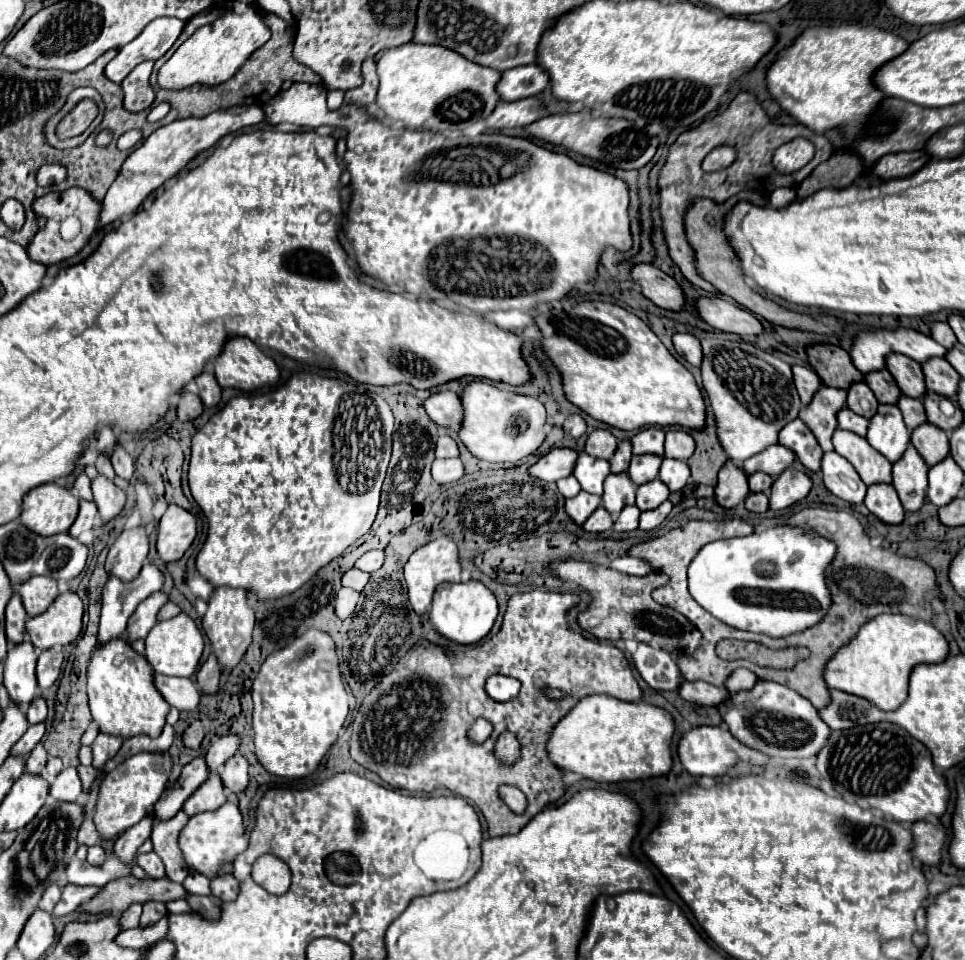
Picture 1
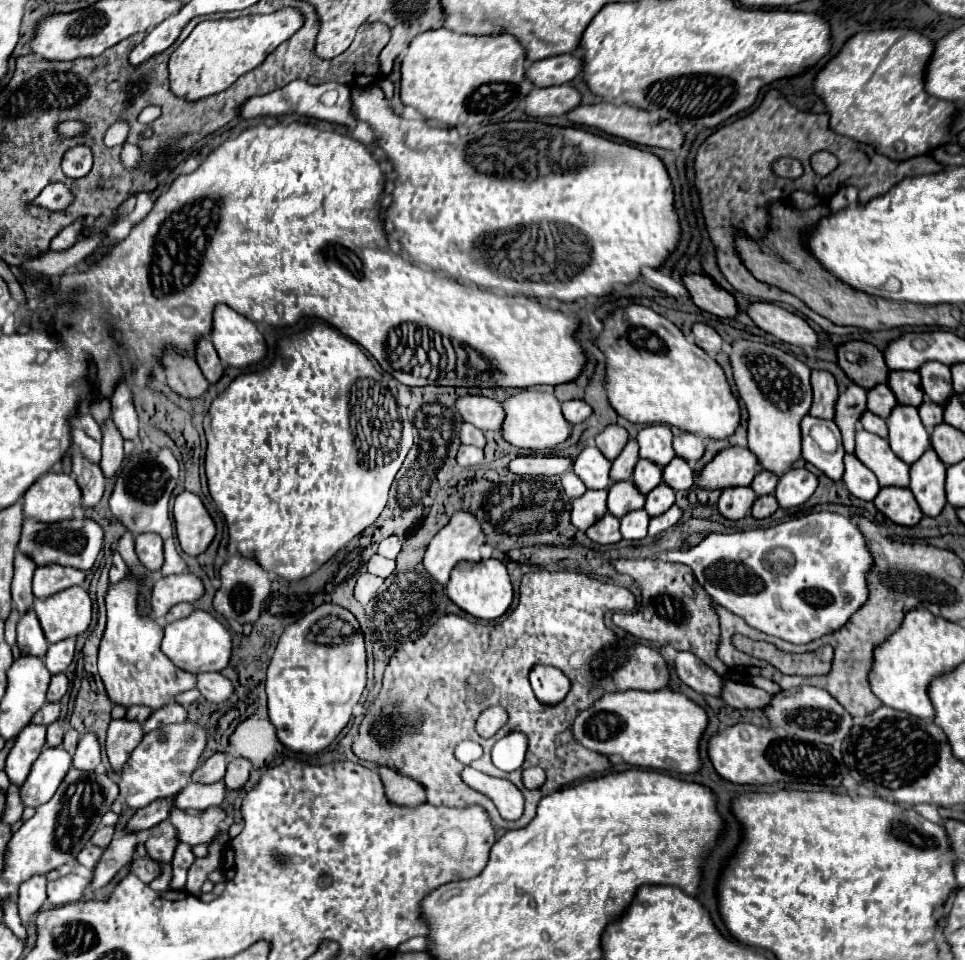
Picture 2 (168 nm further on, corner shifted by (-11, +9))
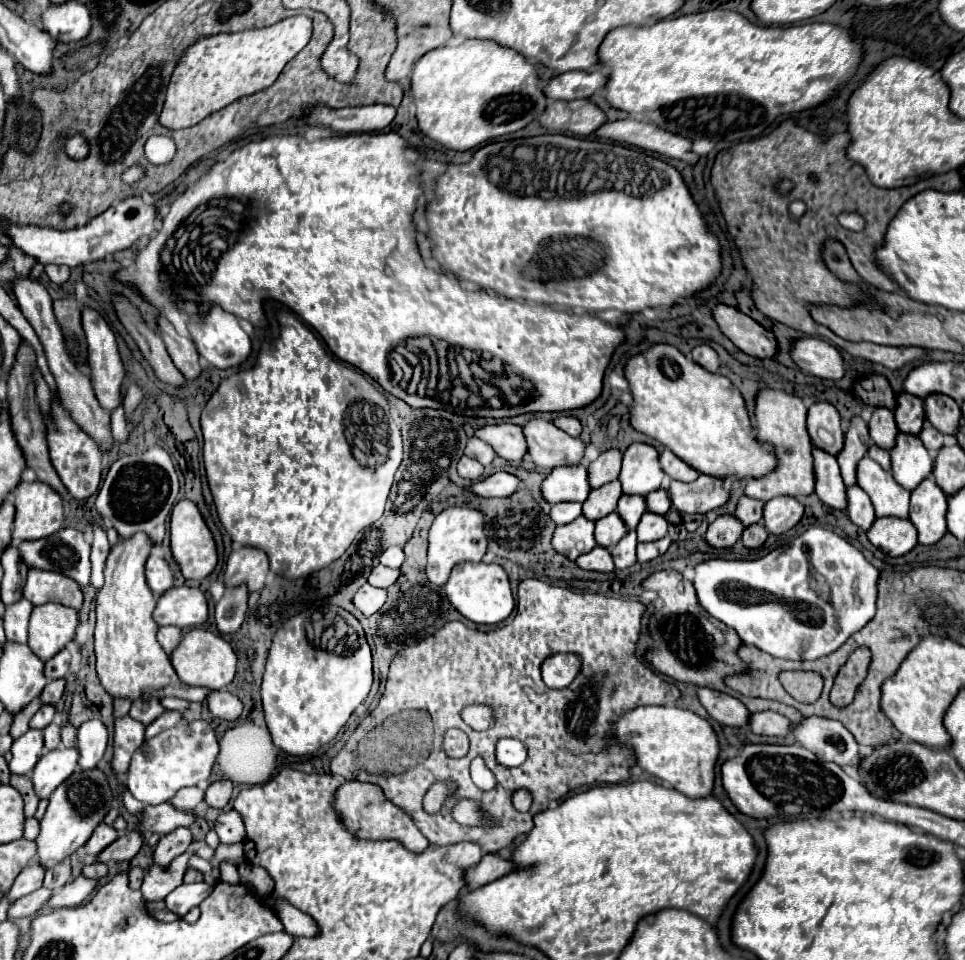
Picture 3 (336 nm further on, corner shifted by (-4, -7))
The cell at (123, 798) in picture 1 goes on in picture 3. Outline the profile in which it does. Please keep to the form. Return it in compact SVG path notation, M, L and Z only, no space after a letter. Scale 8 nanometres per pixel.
M195 720L191 724L185 722L183 726L175 726L167 732L161 732L159 736L145 740L139 746L127 770L127 788L145 806L169 802L181 788L207 782L217 752L219 746L215 740L215 732L207 722L203 720Z

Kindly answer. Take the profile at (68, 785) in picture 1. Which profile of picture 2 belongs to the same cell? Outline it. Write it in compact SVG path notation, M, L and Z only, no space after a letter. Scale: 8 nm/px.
M86 732L82 734L74 754L74 768L96 770L98 766L100 766L100 742L94 732Z

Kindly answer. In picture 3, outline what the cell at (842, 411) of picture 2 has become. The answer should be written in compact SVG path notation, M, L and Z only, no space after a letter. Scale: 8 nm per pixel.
M861 416L851 418L847 430L845 430L845 444L841 452L837 454L839 466L841 466L841 476L847 486L855 484L855 464L867 454L867 448L871 444L867 422Z

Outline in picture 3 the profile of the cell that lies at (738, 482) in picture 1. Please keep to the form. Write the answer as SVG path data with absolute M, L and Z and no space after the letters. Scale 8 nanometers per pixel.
M733 514L727 516L717 516L707 532L705 532L705 540L715 546L715 548L729 548L735 544L735 540L741 536L743 532L743 524L739 522L739 518L735 518Z

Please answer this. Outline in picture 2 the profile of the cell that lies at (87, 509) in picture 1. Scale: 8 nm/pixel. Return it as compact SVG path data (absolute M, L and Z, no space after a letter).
M72 444L72 472L82 490L82 504L86 508L96 506L104 494L106 478L102 474L100 464L90 462L80 450L74 448L74 444Z

